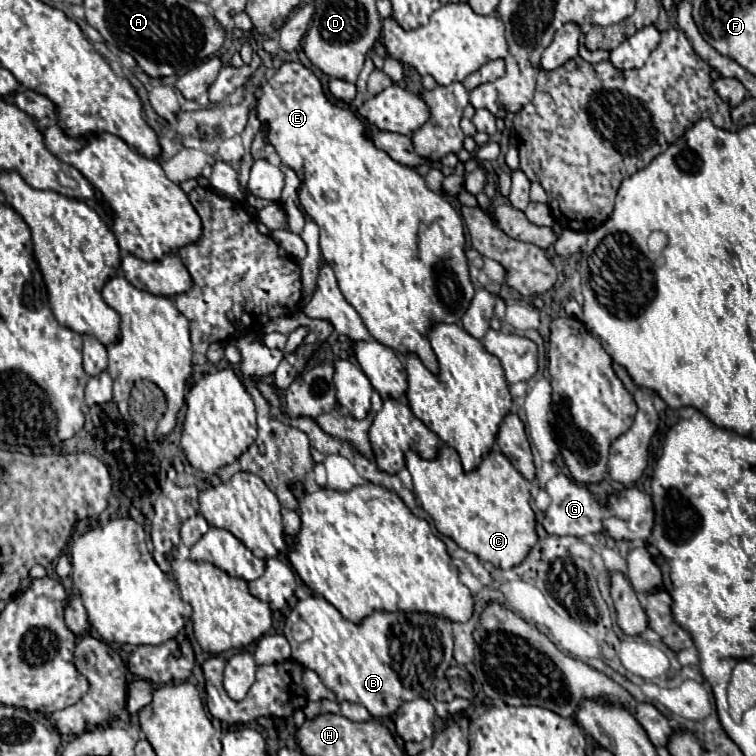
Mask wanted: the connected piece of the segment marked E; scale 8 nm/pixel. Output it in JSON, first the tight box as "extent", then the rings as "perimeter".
{"extent":[257,63,475,373],"perimeter":[[[283,63],[281,69],[267,81],[267,85],[261,89],[261,97],[257,99],[257,115],[261,121],[265,121],[269,125],[269,135],[267,135],[267,141],[275,147],[275,151],[279,153],[283,165],[291,167],[297,171],[297,175],[301,177],[303,185],[299,189],[299,201],[301,201],[301,207],[303,211],[307,213],[307,217],[311,217],[319,229],[321,229],[321,253],[325,257],[325,261],[329,265],[333,266],[333,271],[337,275],[337,281],[339,281],[339,287],[341,287],[341,293],[345,295],[345,301],[351,305],[351,307],[357,307],[357,313],[361,315],[365,327],[369,327],[369,333],[375,341],[379,341],[381,345],[387,345],[391,347],[393,351],[397,353],[415,353],[423,365],[431,371],[431,373],[439,373],[439,365],[437,365],[437,357],[431,349],[431,343],[427,339],[429,335],[429,329],[435,325],[435,323],[459,323],[461,317],[465,315],[473,295],[475,295],[475,287],[469,279],[469,269],[467,269],[467,257],[465,257],[465,233],[463,233],[463,219],[461,215],[449,205],[449,201],[431,191],[427,185],[425,185],[425,179],[411,167],[407,165],[401,165],[401,163],[395,163],[393,159],[389,159],[389,155],[385,155],[385,151],[373,147],[371,139],[367,137],[367,129],[363,125],[363,121],[359,117],[355,117],[349,109],[339,109],[335,105],[329,103],[327,95],[323,93],[323,87],[319,83],[319,79],[301,63]]]}

